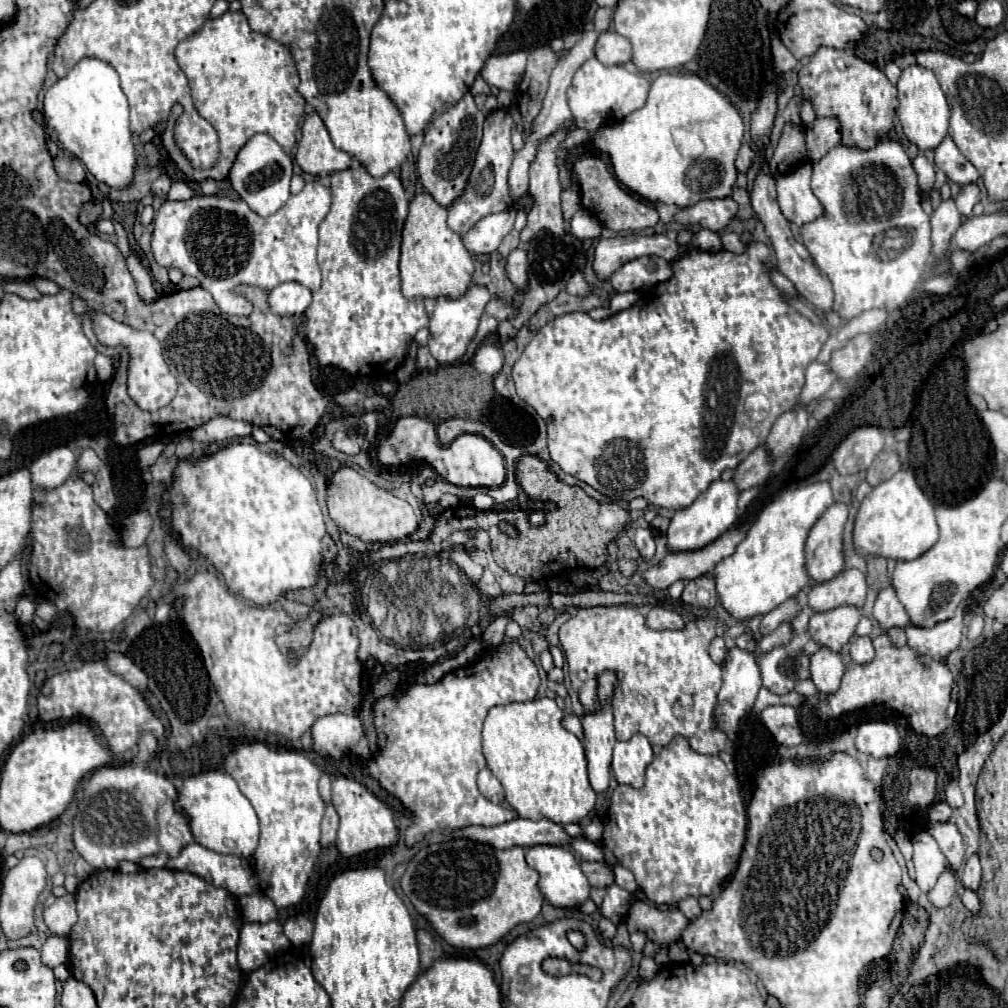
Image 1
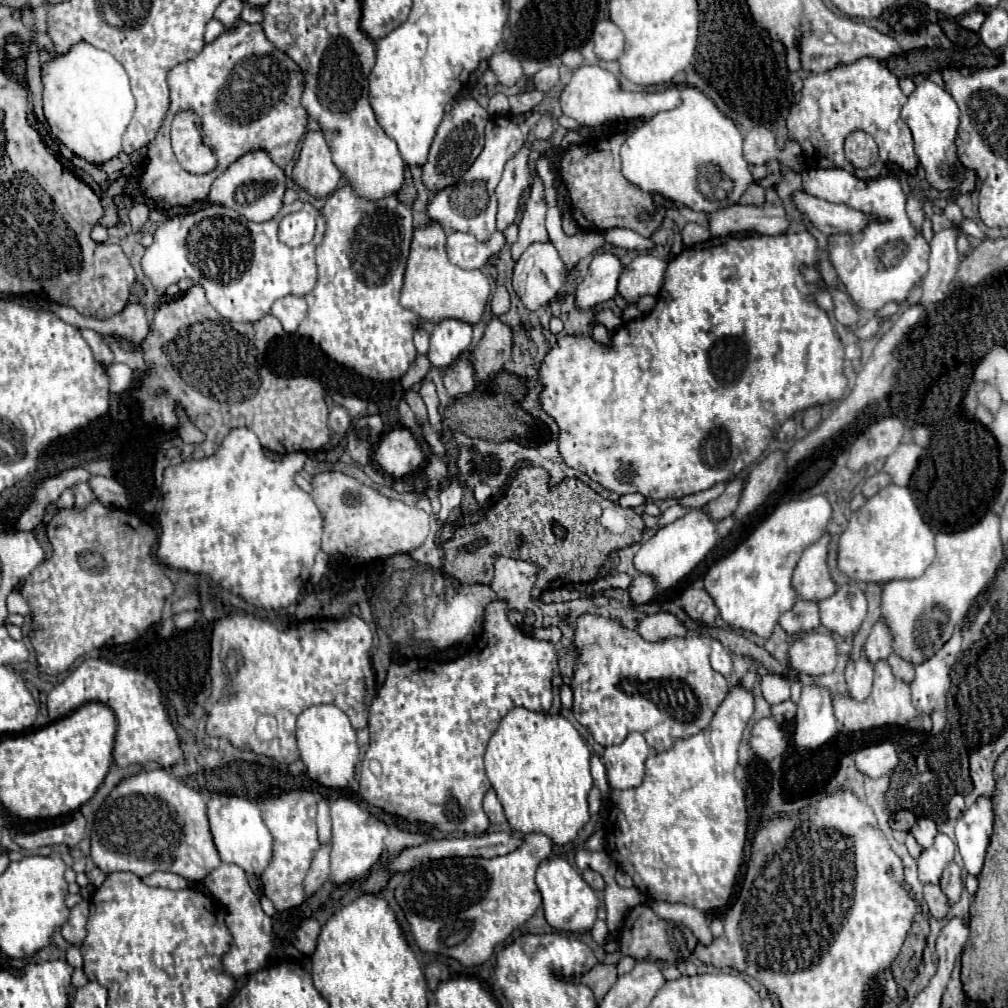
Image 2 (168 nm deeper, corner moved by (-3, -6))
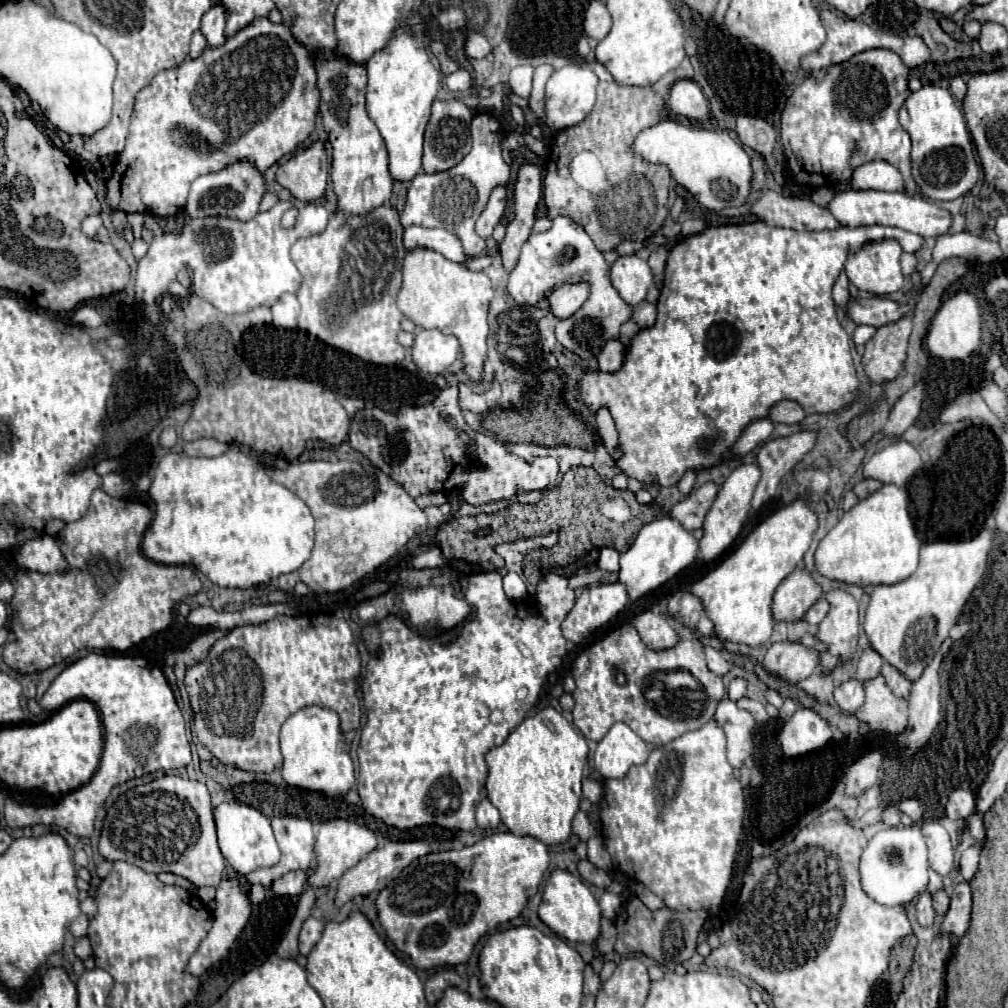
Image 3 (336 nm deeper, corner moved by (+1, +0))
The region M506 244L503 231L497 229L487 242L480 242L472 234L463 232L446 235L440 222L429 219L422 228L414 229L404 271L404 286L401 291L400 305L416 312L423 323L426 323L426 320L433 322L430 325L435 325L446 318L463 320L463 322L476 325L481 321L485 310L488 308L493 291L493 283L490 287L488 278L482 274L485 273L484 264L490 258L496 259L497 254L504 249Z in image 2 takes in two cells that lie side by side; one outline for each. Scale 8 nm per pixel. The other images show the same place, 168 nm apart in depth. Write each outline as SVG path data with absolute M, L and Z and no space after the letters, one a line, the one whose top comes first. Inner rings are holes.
M429 219L422 228L414 229L406 261L406 269L404 271L404 286L401 291L400 305L416 312L423 323L426 323L426 320L433 322L430 325L435 325L446 318L463 320L463 322L476 325L481 321L485 310L489 306L493 283L490 287L488 278L482 274L485 273L484 270L466 270L460 268L460 266L456 266L456 264L452 264L448 259L446 243L447 235L444 227L438 221Z
M496 229L487 242L477 241L472 234L454 232L447 235L446 246L448 259L452 264L466 270L484 270L484 264L490 258L496 259L506 244L503 231Z

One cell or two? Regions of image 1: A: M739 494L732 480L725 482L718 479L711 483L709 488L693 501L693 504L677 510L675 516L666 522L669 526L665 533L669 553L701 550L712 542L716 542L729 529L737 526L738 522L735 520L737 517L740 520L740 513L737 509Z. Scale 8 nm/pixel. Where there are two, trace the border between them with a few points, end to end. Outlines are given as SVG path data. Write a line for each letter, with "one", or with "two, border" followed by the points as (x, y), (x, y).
A: one

